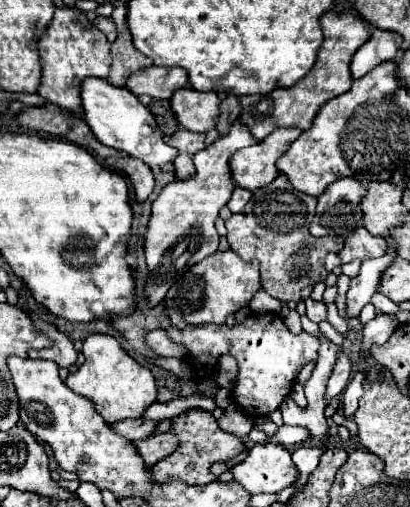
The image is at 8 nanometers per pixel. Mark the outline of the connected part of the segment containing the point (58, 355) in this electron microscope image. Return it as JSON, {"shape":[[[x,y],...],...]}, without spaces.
{"shape":[[[31,314],[31,318],[35,320],[37,328],[41,328],[41,332],[45,332],[47,336],[51,336],[55,340],[55,344],[51,348],[45,348],[45,350],[31,349],[29,351],[29,358],[53,360],[61,368],[73,366],[77,362],[77,352],[73,348],[73,342],[65,334],[61,334],[53,324],[47,324],[47,322],[39,320],[35,314]]]}

